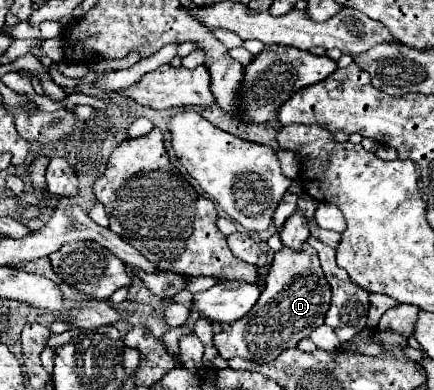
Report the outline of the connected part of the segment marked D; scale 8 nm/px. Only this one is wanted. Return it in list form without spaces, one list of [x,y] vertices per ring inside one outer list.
[[[305,245],[303,251],[291,251],[283,247],[275,253],[273,265],[265,279],[261,297],[253,309],[241,317],[241,321],[231,323],[229,331],[215,335],[215,347],[223,359],[241,357],[253,363],[271,363],[285,349],[297,347],[297,343],[317,325],[325,321],[331,303],[331,287],[321,271],[319,259],[315,259],[315,249]]]

